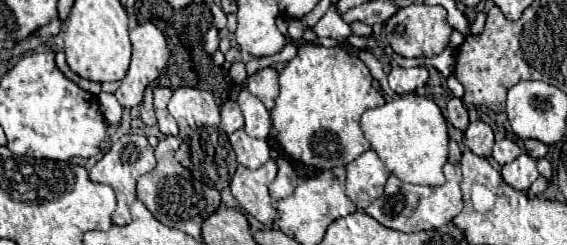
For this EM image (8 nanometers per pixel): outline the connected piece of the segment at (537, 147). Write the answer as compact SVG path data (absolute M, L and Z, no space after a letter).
M526 139L524 141L524 147L526 147L526 153L532 157L532 159L540 159L548 153L548 145L536 141L536 139Z

